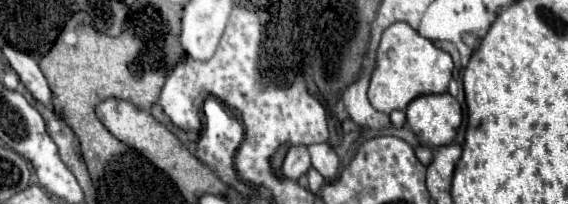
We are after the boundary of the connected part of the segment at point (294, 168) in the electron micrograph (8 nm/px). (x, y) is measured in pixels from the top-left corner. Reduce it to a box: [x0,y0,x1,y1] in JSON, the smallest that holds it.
[282,145,310,179]

